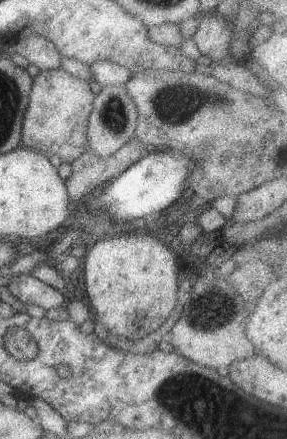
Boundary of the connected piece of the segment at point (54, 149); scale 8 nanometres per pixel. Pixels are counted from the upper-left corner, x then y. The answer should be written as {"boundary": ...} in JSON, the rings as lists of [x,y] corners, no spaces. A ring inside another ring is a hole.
{"boundary":[[[50,69],[33,78],[29,99],[22,124],[21,146],[44,154],[56,154],[64,163],[70,164],[88,151],[88,120],[95,100],[91,84],[74,78],[63,69]]]}

